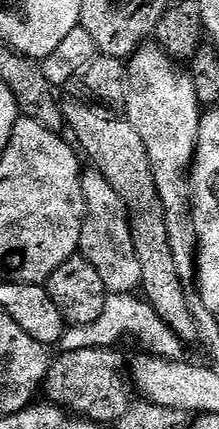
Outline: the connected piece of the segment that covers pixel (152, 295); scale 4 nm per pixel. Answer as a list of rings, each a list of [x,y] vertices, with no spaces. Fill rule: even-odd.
[[[69,99],[69,102],[66,100],[62,104],[61,114],[65,116],[68,132],[73,132],[72,140],[79,146],[80,152],[84,154],[87,161],[87,156],[89,156],[89,161],[93,164],[90,166],[96,172],[101,173],[103,179],[107,179],[107,183],[111,183],[111,187],[115,187],[115,195],[119,195],[119,199],[123,199],[123,207],[129,212],[131,243],[135,243],[135,256],[139,258],[139,275],[141,276],[139,289],[145,301],[151,303],[151,307],[155,307],[159,319],[163,319],[163,323],[167,323],[167,327],[171,327],[171,331],[175,331],[175,335],[179,335],[181,341],[196,342],[198,336],[195,315],[190,300],[185,295],[184,282],[179,279],[175,261],[171,256],[171,245],[167,239],[167,225],[163,215],[163,199],[159,199],[159,187],[155,187],[151,159],[147,159],[147,147],[143,147],[143,139],[140,137],[139,131],[135,131],[135,127],[131,127],[131,123],[127,119],[118,119],[100,108],[87,106],[75,99]]]

